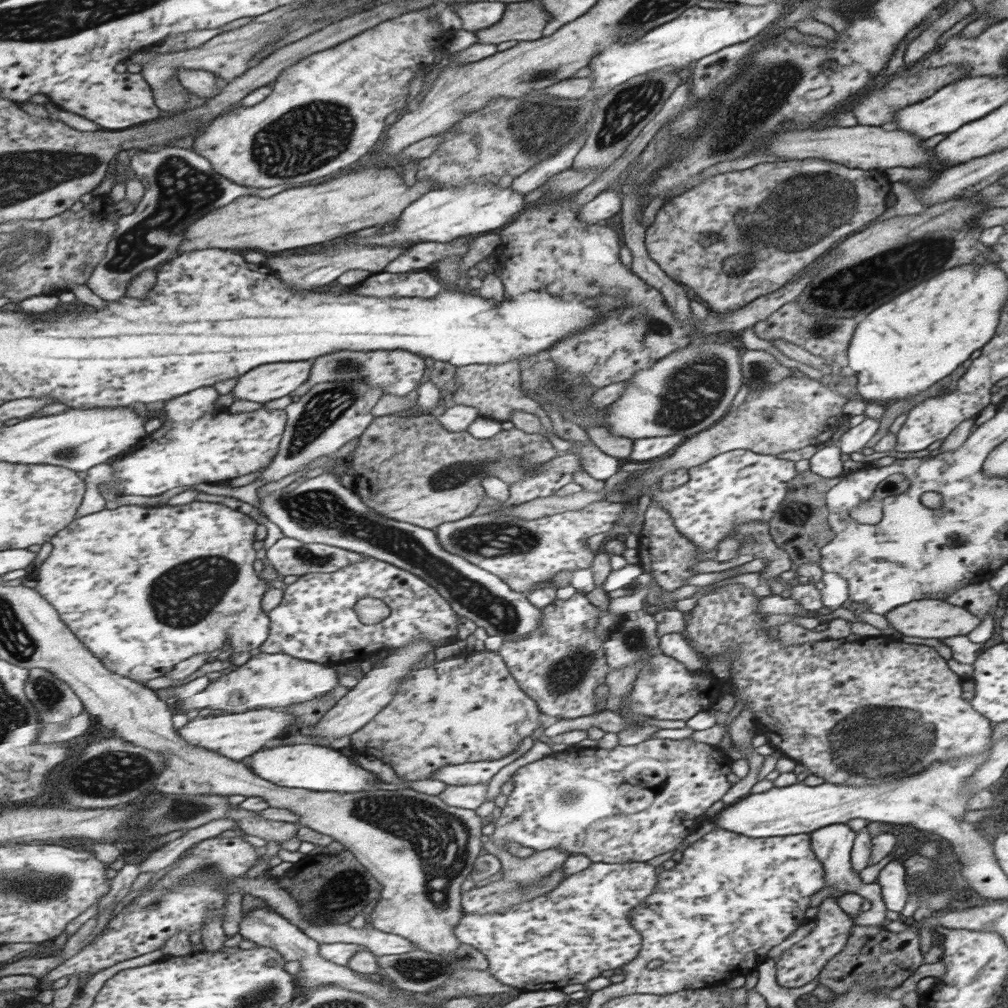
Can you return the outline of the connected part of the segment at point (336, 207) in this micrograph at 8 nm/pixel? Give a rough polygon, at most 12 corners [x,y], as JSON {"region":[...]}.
{"region":[[394,167],[242,196],[180,250],[284,252],[396,225],[433,188]]}

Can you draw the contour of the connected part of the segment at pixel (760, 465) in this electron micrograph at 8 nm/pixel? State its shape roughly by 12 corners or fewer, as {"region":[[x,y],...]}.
{"region":[[732,450],[685,485],[647,492],[712,551],[736,525],[772,520],[792,461]]}

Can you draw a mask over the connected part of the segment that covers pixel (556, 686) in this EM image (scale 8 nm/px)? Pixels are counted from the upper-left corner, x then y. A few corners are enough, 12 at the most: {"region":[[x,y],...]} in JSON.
{"region":[[590,594],[554,599],[502,658],[542,714],[594,713],[611,669]]}

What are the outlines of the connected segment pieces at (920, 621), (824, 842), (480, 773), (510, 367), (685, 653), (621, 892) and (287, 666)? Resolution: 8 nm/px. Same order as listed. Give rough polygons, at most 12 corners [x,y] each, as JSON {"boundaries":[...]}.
{"boundaries":[[[920,599],[885,614],[903,636],[968,635],[982,621],[943,599]],[[846,823],[811,833],[826,888],[862,896],[887,921],[882,888],[852,871],[857,832]],[[519,755],[446,765],[431,778],[454,786],[488,783]],[[518,361],[457,367],[456,405],[503,423],[542,414]],[[680,633],[659,637],[660,652],[678,659],[688,671],[706,662]],[[591,863],[461,944],[515,989],[585,984],[642,937],[652,863]],[[261,652],[182,709],[234,714],[313,701],[332,664]]]}

